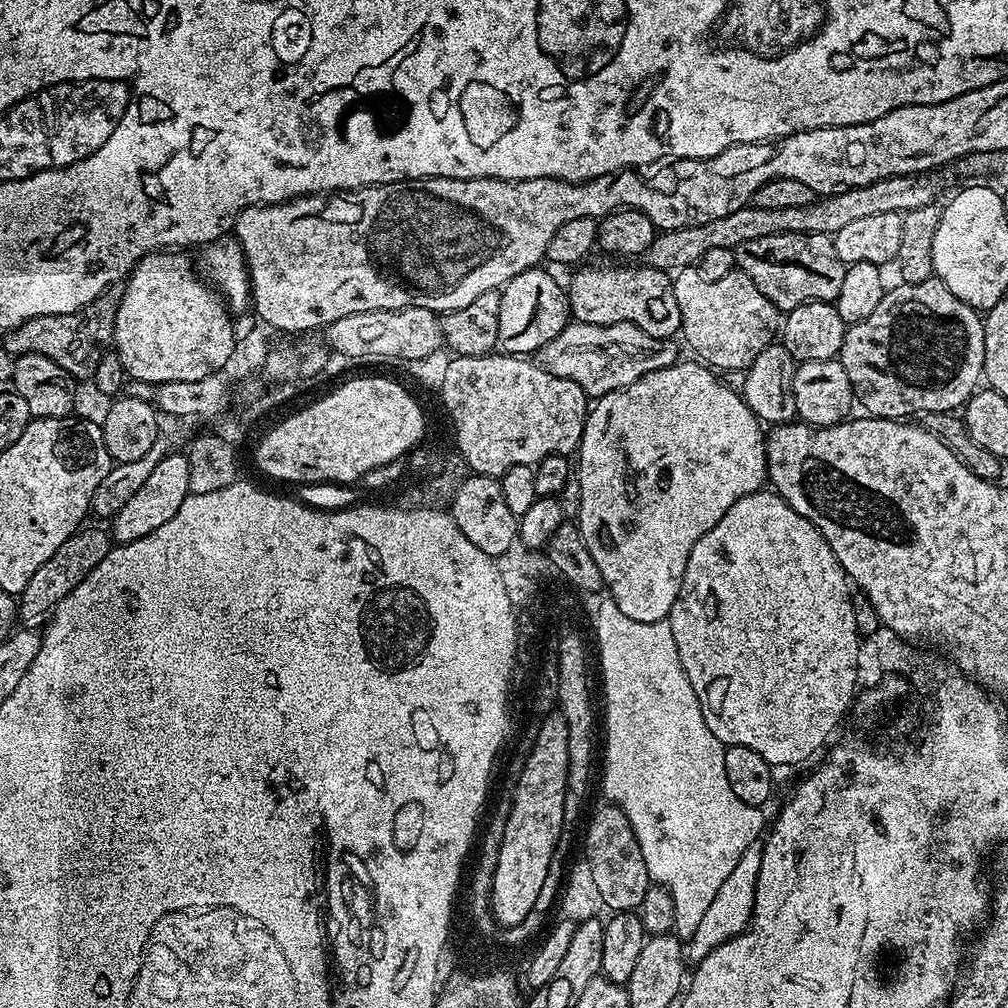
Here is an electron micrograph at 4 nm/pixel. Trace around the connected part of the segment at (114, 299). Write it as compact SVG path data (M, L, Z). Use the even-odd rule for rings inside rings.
M111 284L94 302L82 306L82 310L74 310L74 314L58 314L23 320L17 328L3 337L4 348L12 358L26 354L42 354L50 358L50 362L58 362L62 370L66 370L77 382L91 381L94 370L98 370L98 362L104 353L113 347L114 322L118 314L118 306L122 302L124 284Z

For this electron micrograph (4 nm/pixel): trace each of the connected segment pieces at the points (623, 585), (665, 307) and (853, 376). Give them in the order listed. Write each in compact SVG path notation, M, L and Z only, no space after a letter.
M681 359L662 370L654 370L638 378L638 382L630 386L599 397L591 405L584 423L584 433L580 439L578 477L581 484L581 506L578 531L584 540L586 550L590 550L590 558L594 558L594 562L598 562L598 570L602 570L607 595L618 606L618 610L622 610L626 618L634 618L634 622L658 622L668 619L670 610L680 593L682 578L686 574L686 562L690 558L690 550L694 550L694 542L698 542L698 538L702 538L706 530L714 530L714 526L718 526L718 521L722 519L722 514L726 514L726 510L730 510L730 506L734 506L738 498L746 498L746 494L761 491L768 479L765 425L735 387L732 389L730 385L716 380L717 373L707 364L692 360Z
M639 266L640 268L584 268L581 267L579 270L581 272L576 272L572 276L572 281L567 281L566 284L566 299L568 302L568 311L570 313L571 319L578 324L597 324L598 326L606 326L607 324L633 324L634 326L638 326L638 330L646 330L646 334L650 334L654 338L662 338L663 340L671 340L673 337L680 332L680 310L678 308L678 298L674 298L674 286L672 285L672 276L669 273L663 272L662 270L658 270L657 268L649 268L647 266Z
M933 278L926 282L918 282L917 284L900 282L897 285L897 288L889 287L885 291L882 302L878 302L878 306L874 309L874 314L870 314L870 318L862 318L862 322L849 324L844 329L844 341L842 342L842 350L838 359L841 366L846 370L846 378L850 378L855 399L858 401L859 407L860 404L864 407L863 411L867 415L880 416L884 420L916 418L916 415L919 417L921 414L929 412L955 413L957 410L963 409L973 392L977 391L984 374L986 342L984 341L984 322L981 313L977 312L975 308L966 306L966 302L954 298L954 294L950 294L950 290L946 290L946 286L941 280Z

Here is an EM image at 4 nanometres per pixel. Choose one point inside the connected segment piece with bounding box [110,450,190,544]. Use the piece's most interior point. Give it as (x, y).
(157, 501)

